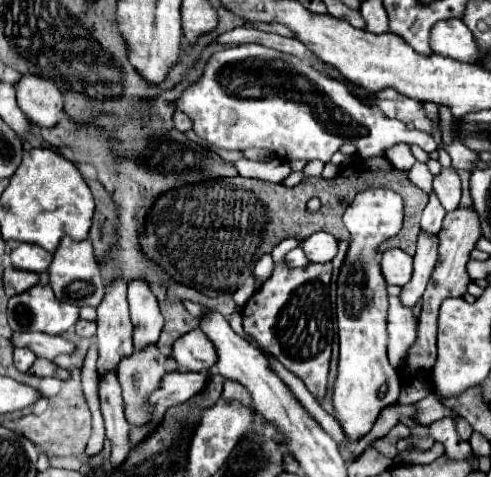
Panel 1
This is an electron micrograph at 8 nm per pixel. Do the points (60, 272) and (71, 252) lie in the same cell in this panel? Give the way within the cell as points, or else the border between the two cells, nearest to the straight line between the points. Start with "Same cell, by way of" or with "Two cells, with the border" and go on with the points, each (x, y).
Same cell, by way of (58, 257)

